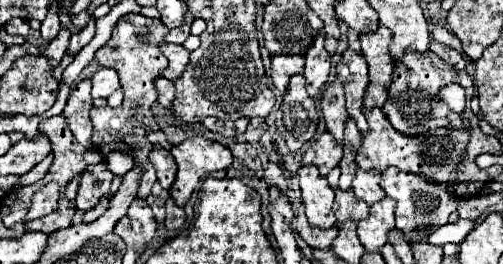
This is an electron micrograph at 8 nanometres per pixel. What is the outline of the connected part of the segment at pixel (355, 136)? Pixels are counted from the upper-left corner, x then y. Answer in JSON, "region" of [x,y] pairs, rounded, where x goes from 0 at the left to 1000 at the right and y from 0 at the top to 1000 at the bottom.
{"region":[[[690,451],[690,473],[686,473],[686,534],[682,534],[682,549],[686,549],[686,557],[690,557],[690,549],[706,557],[706,549],[714,549],[714,534],[718,534],[718,504],[714,504],[706,458]]]}

